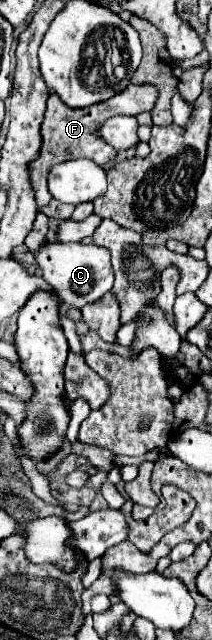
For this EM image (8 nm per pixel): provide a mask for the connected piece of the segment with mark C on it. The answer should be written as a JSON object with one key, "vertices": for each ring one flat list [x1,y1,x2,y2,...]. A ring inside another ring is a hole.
{"vertices":[[45,243,35,253,35,261,43,279,53,287,59,299,73,309,83,309,85,305,95,303,113,287,111,255,105,247,83,243]]}

